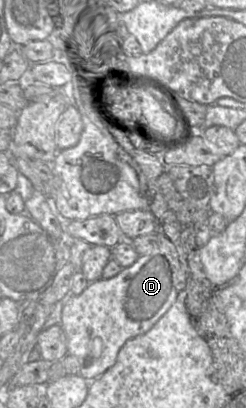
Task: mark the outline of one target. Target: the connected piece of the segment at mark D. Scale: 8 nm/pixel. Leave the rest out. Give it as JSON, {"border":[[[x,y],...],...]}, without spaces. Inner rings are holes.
{"border":[[[161,232],[155,233],[159,233],[159,239],[151,253],[139,256],[131,266],[121,269],[116,276],[90,282],[80,295],[68,295],[64,300],[60,325],[67,337],[67,354],[77,357],[80,362],[79,375],[88,382],[99,378],[114,365],[127,340],[150,330],[172,306],[178,293],[189,281],[190,253],[180,241],[172,241]]]}

